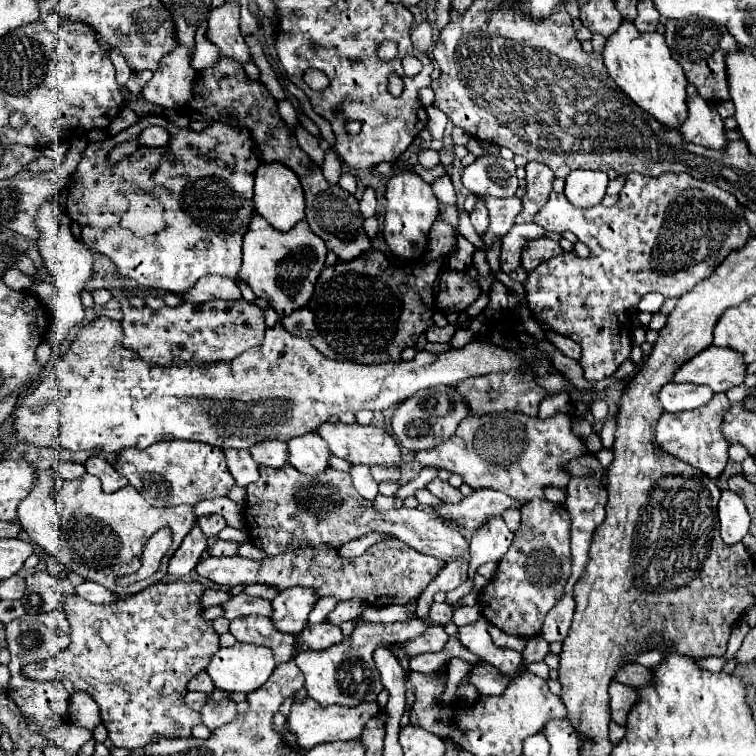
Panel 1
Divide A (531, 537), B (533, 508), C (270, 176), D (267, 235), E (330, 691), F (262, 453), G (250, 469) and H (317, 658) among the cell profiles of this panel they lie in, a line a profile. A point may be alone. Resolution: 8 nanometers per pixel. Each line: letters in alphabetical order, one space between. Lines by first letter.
A B
C
D
E H
F
G

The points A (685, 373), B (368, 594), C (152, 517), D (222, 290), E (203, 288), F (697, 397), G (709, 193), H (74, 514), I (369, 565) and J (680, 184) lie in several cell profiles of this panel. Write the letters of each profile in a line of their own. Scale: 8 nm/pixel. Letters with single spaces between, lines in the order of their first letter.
A
B I
C H
D E
F
G J

